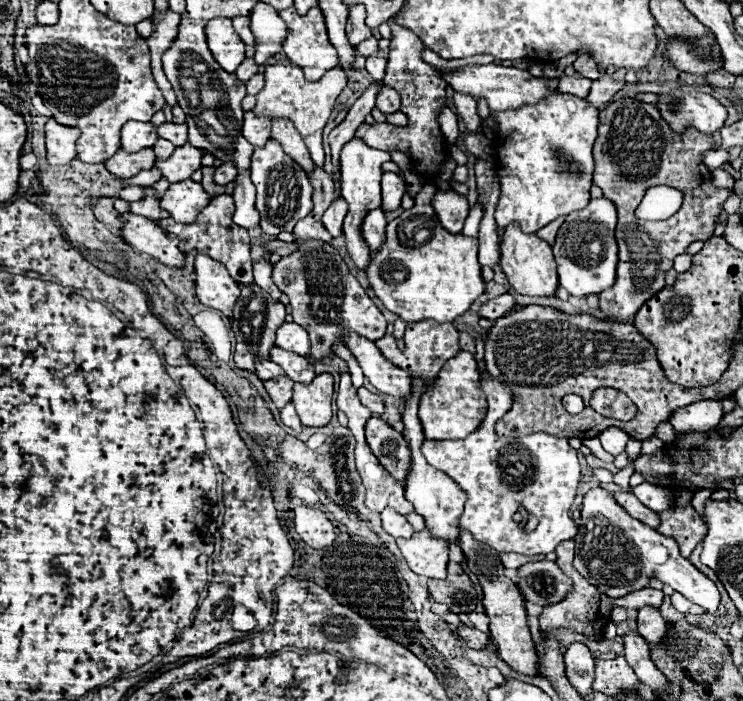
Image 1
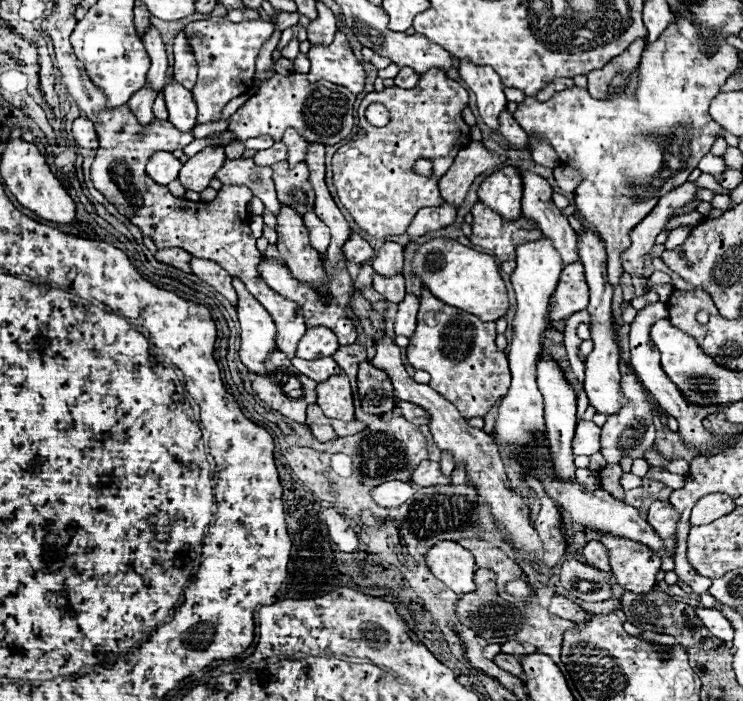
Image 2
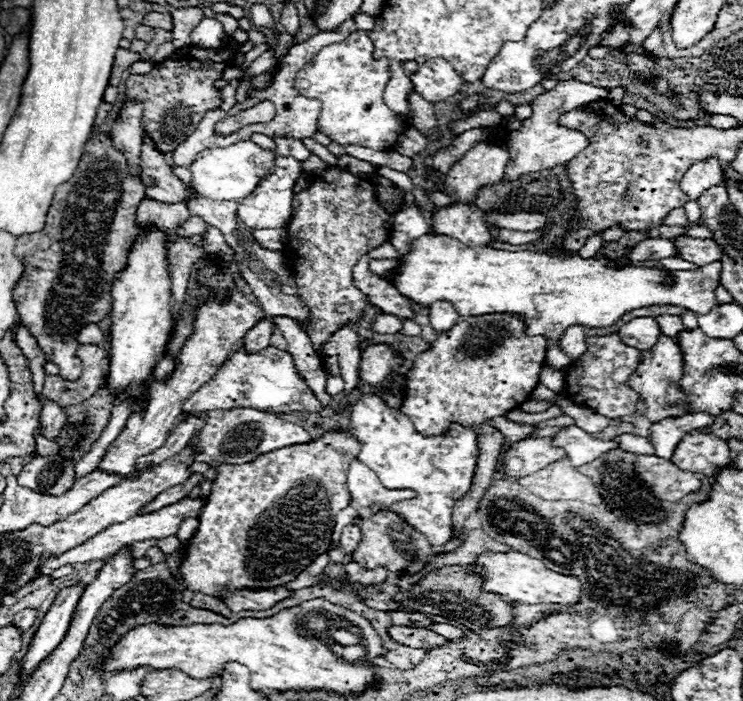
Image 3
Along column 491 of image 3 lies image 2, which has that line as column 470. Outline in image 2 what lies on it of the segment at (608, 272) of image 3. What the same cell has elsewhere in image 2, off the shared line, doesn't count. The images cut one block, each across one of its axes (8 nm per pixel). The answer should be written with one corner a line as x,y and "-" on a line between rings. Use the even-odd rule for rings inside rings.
434,238
418,246
412,258
412,270
414,270
414,276
420,278
424,288
428,288
438,300
442,300
448,306
466,310
484,322
494,322
502,318
508,310
506,286
502,282
496,260
456,240

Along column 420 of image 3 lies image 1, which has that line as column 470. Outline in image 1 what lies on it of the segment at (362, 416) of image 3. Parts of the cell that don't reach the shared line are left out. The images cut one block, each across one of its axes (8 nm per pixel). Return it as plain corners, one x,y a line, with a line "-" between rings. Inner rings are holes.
492,376
482,382
482,390
488,398
488,412
478,430
464,440
424,440
422,452
434,468
446,472
468,494
460,516
462,530
498,552
550,554
560,542
572,540
578,532
578,526
568,516
580,480
576,450
570,448
566,438
554,438
546,432
522,438
496,436
494,424
510,409
514,396
-
512,480
522,480
528,490
516,490
-
520,508
538,518
536,530
526,532
524,522
514,520

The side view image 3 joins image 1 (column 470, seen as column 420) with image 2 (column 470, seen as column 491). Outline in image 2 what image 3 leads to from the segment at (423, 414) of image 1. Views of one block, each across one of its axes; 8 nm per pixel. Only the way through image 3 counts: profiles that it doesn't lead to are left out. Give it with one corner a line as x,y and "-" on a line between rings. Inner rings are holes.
422,288
418,328
414,336
410,336
406,356
416,370
424,370
430,374
428,386
450,400
466,420
476,416
482,418
500,398
506,396
510,388
508,358
504,350
496,348
494,340
494,322
482,322
474,314
450,308
434,298
426,288

